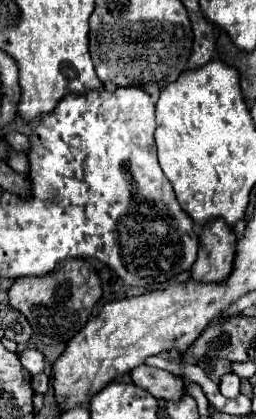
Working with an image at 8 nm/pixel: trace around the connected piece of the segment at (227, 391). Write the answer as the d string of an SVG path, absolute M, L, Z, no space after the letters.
M228 373L220 381L220 391L224 397L238 397L240 395L240 377L236 373Z

